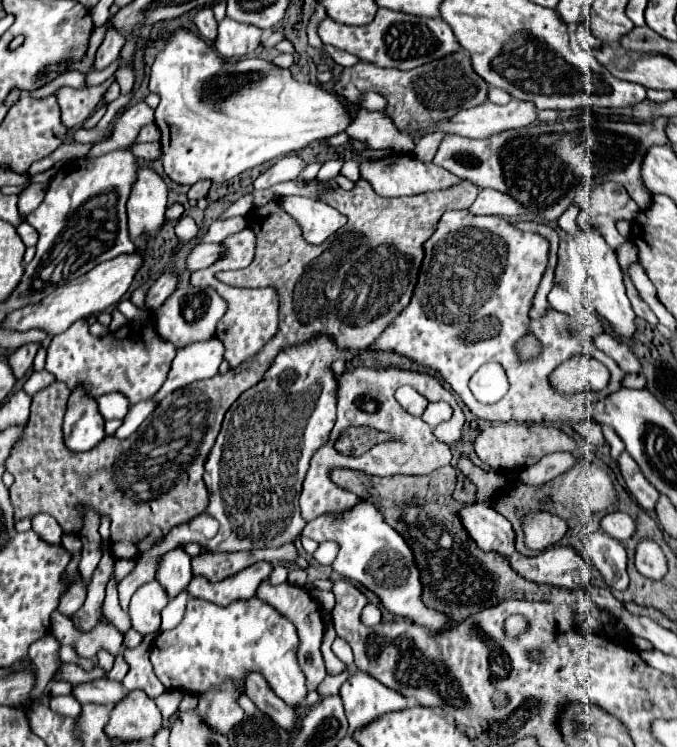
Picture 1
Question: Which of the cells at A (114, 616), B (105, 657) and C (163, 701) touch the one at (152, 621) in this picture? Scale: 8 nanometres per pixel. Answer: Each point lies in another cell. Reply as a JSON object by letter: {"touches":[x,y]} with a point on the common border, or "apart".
{"A":{"touches":[130,619]},"B":"apart","C":"apart"}

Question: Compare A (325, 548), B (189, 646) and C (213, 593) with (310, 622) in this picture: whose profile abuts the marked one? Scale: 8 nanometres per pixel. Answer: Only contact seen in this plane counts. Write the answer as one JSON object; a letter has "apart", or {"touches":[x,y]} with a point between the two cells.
{"A":"apart","B":{"touches":[297,635]},"C":{"touches":[260,585]}}

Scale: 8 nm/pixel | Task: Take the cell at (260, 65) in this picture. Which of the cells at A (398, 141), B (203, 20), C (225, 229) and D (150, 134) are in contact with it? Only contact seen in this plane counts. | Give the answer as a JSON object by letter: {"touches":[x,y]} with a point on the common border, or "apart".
{"A":{"touches":[349,124]},"B":{"touches":[205,40]},"C":"apart","D":{"touches":[158,130]}}

